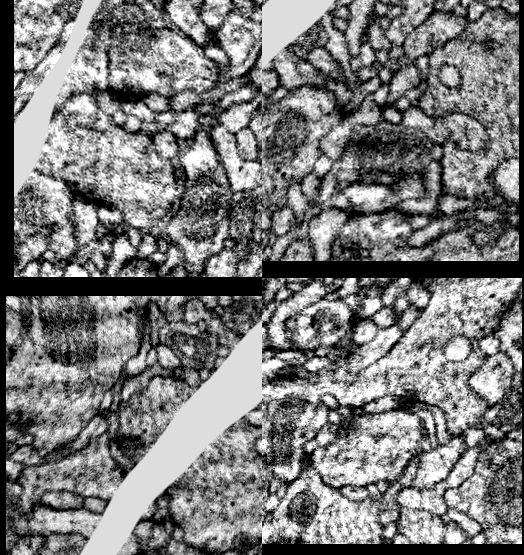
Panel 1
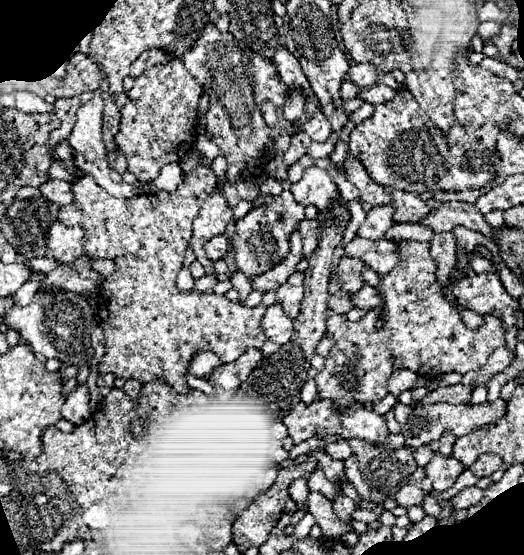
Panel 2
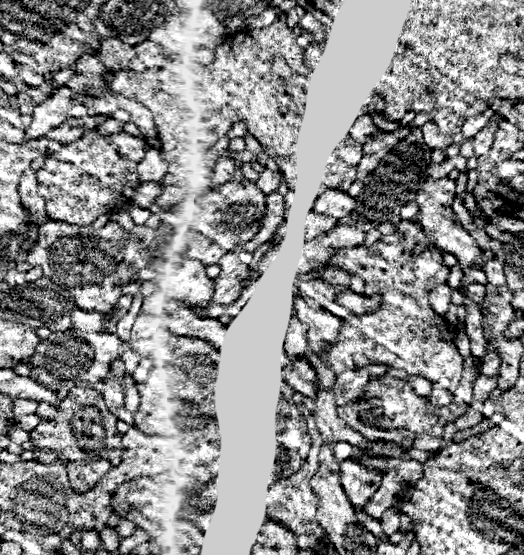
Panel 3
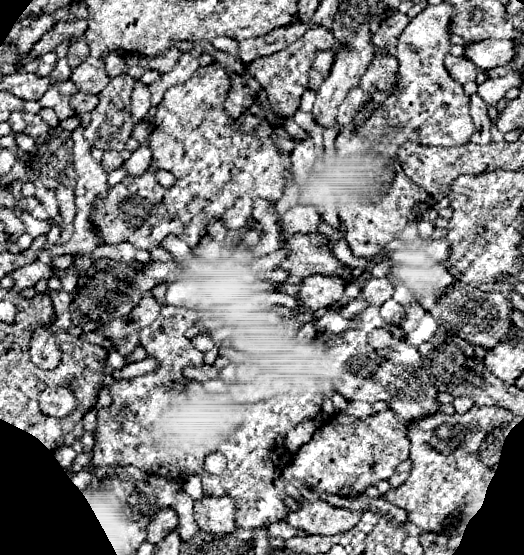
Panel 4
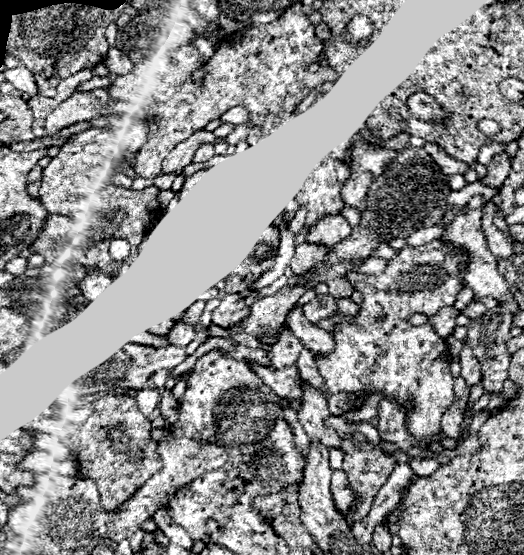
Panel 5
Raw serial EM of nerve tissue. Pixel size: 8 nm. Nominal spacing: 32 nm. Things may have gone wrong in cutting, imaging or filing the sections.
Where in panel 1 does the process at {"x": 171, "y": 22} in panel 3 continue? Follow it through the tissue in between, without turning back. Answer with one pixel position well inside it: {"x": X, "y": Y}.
{"x": 493, "y": 378}

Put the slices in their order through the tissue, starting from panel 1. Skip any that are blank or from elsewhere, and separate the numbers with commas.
1, 4, 5, 2, 3

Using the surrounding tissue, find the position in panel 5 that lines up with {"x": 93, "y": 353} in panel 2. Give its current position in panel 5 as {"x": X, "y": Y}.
{"x": 279, "y": 7}

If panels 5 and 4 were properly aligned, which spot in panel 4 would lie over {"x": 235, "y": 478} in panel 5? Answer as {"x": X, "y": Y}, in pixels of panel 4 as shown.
{"x": 403, "y": 126}

